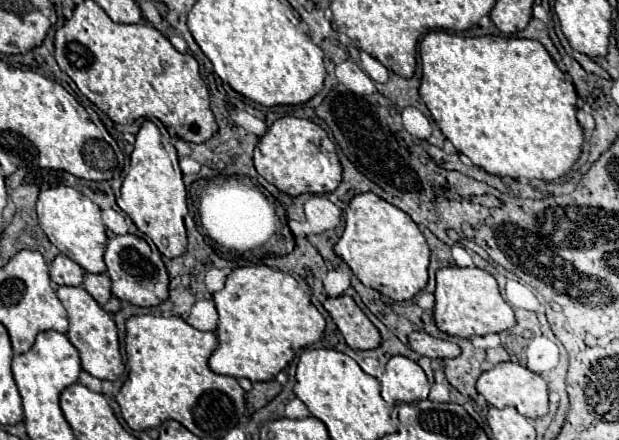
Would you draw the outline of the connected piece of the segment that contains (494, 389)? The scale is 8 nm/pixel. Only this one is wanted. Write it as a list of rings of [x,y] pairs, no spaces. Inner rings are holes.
[[[500,362],[500,364],[492,366],[490,370],[482,372],[476,382],[476,390],[486,398],[486,402],[490,406],[496,406],[496,408],[512,406],[526,418],[540,418],[540,416],[546,416],[546,412],[548,412],[546,382],[538,374],[530,372],[526,366],[516,364],[516,362]]]

